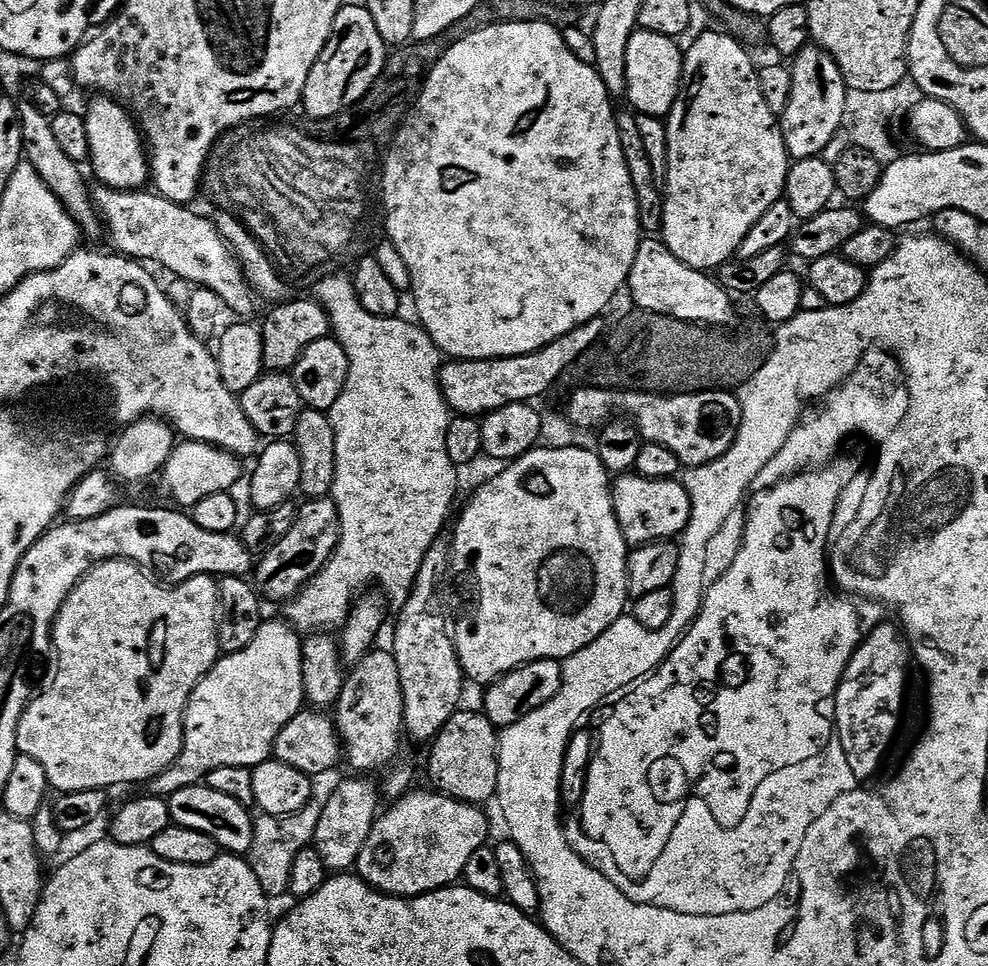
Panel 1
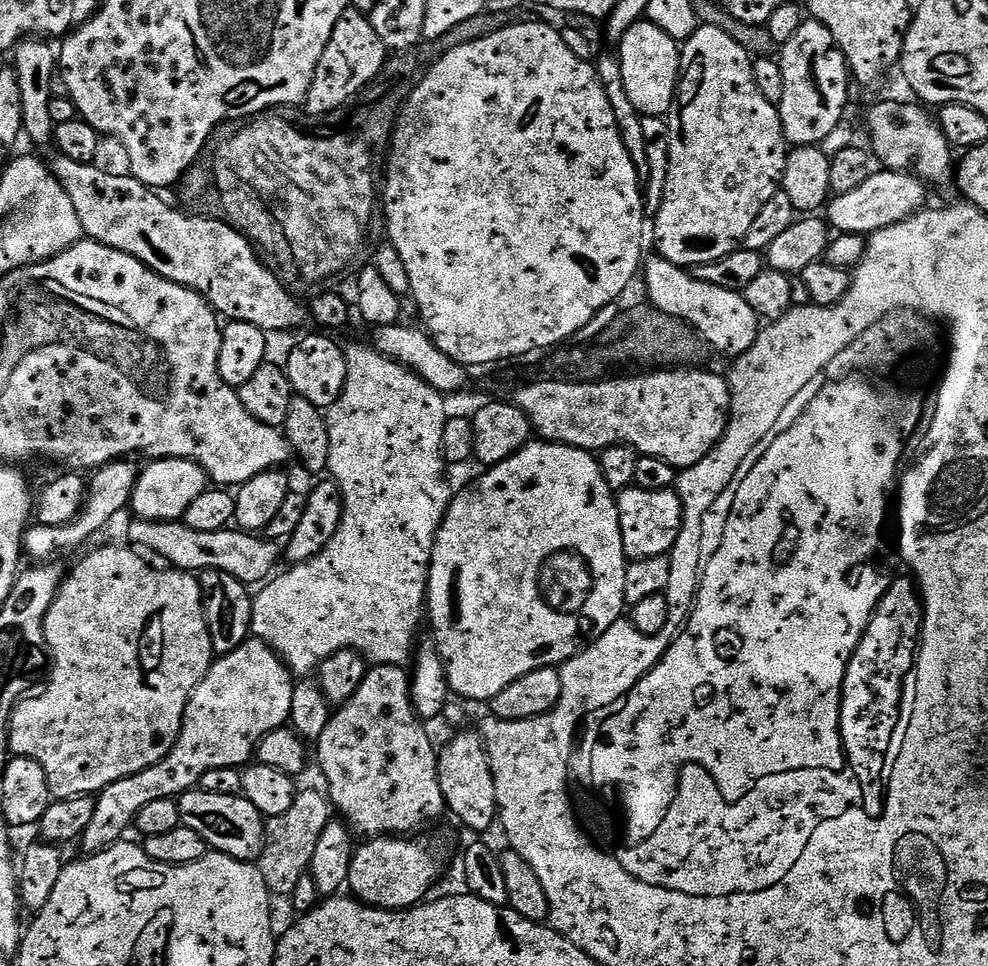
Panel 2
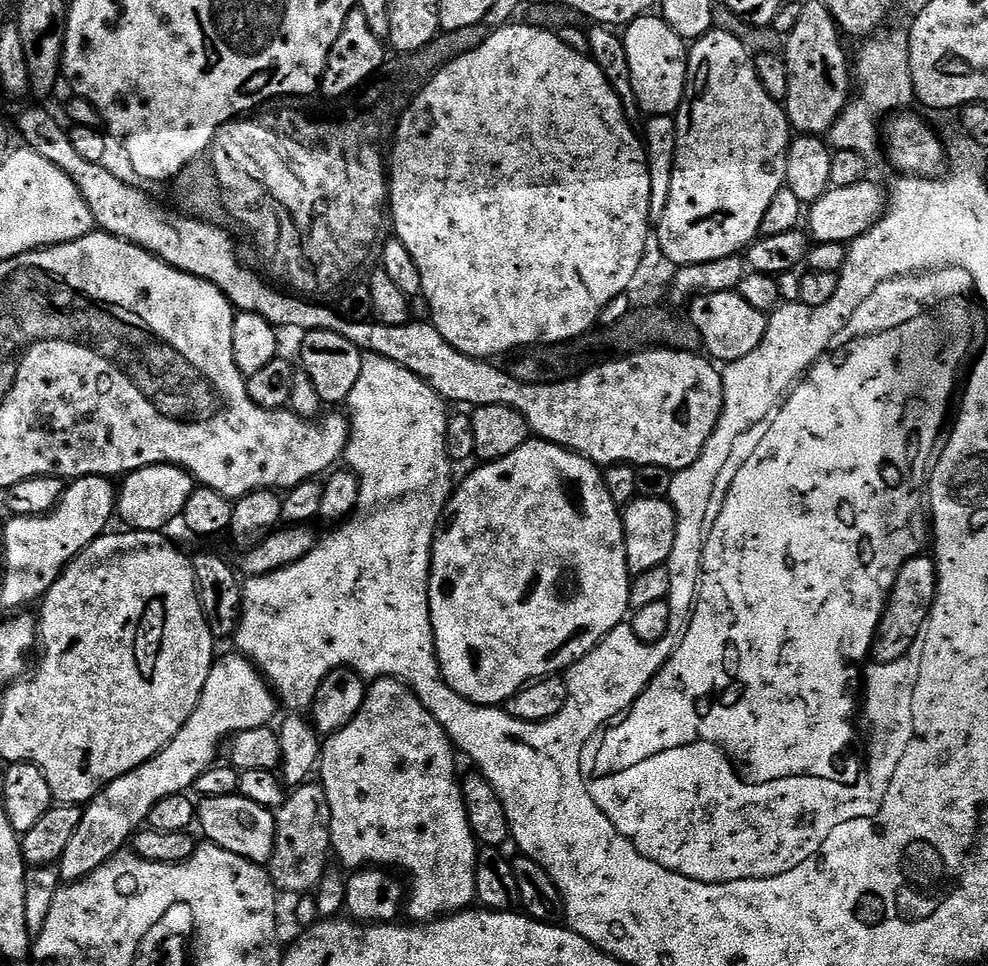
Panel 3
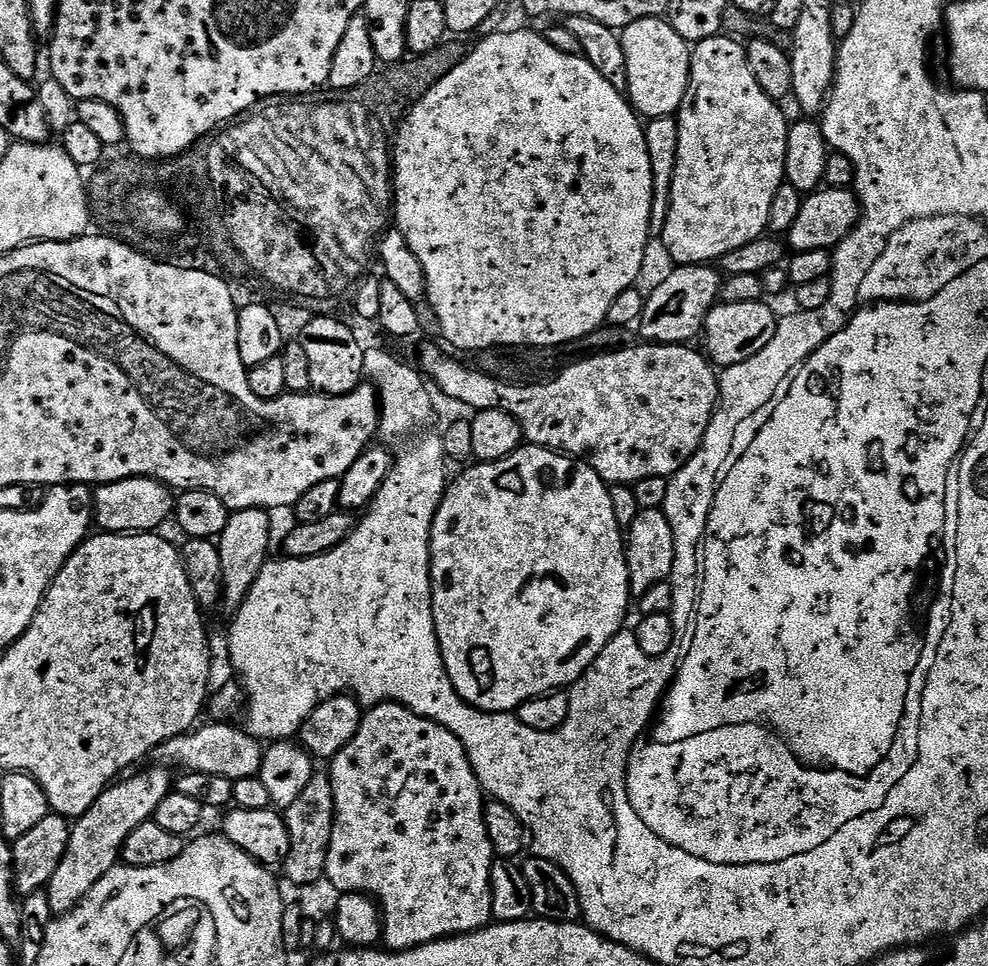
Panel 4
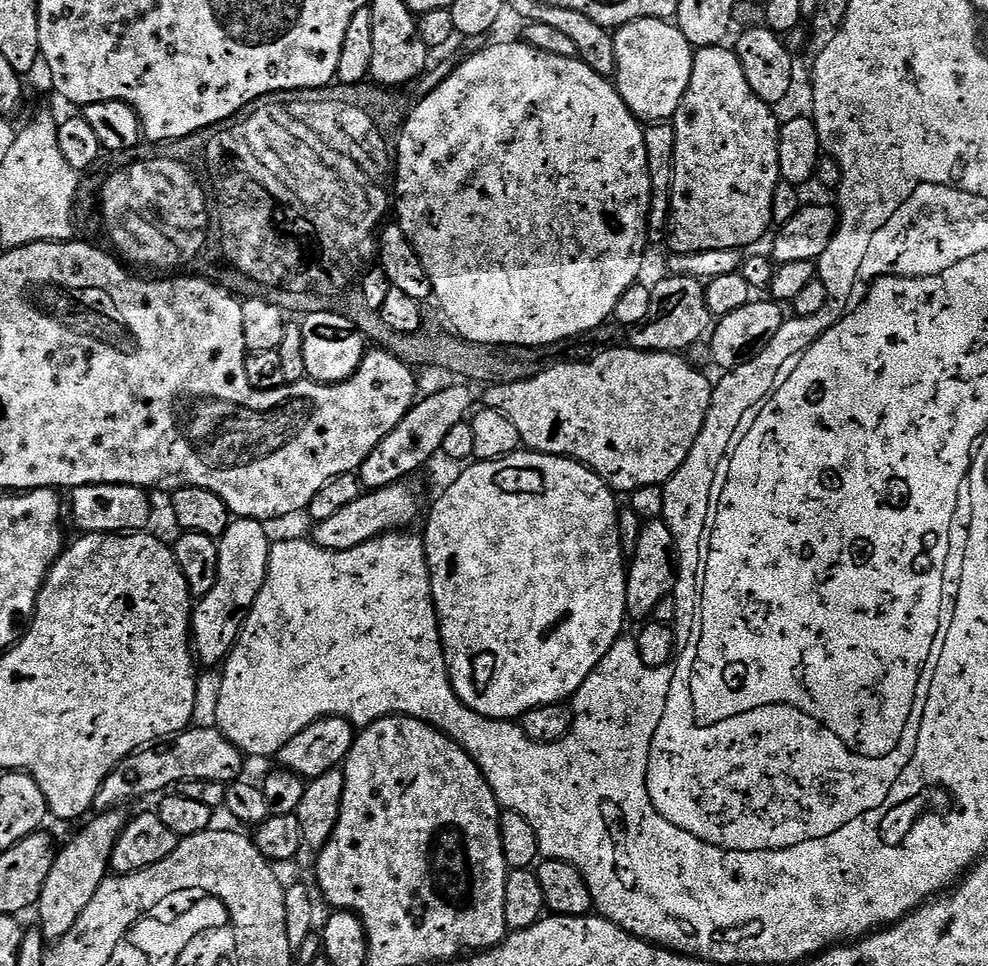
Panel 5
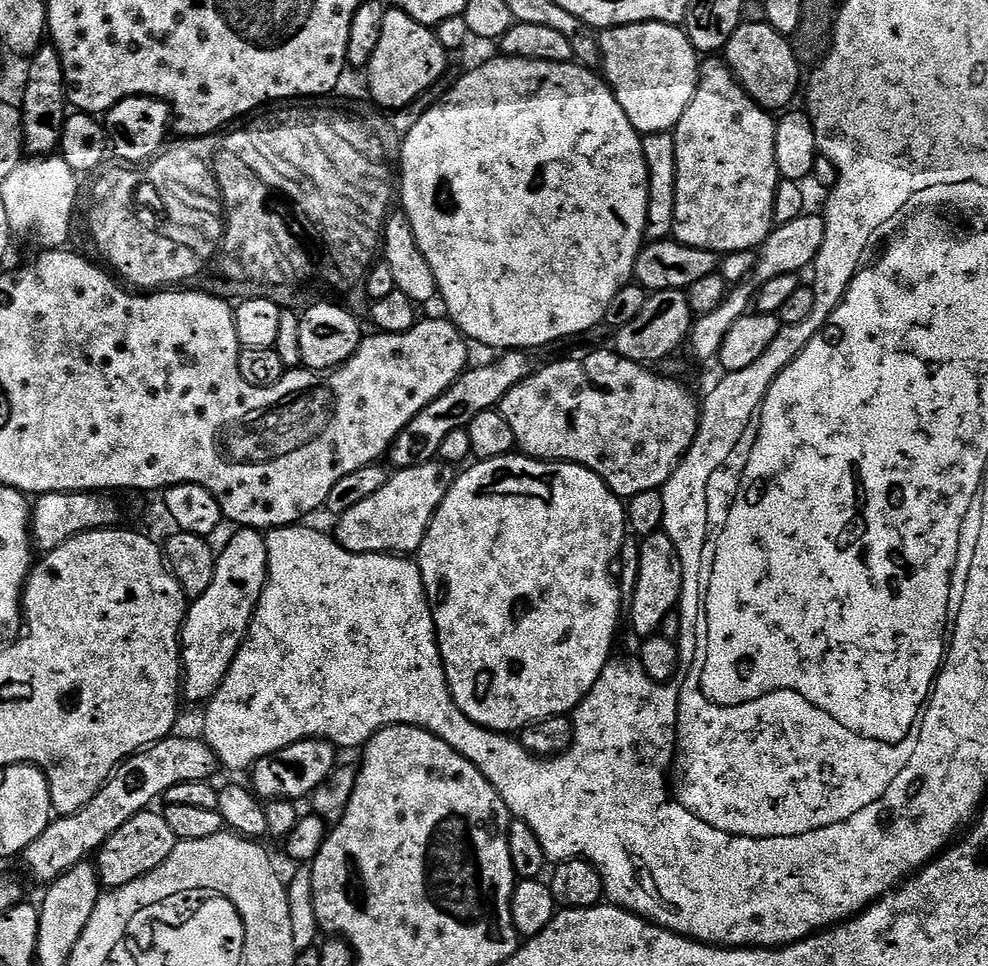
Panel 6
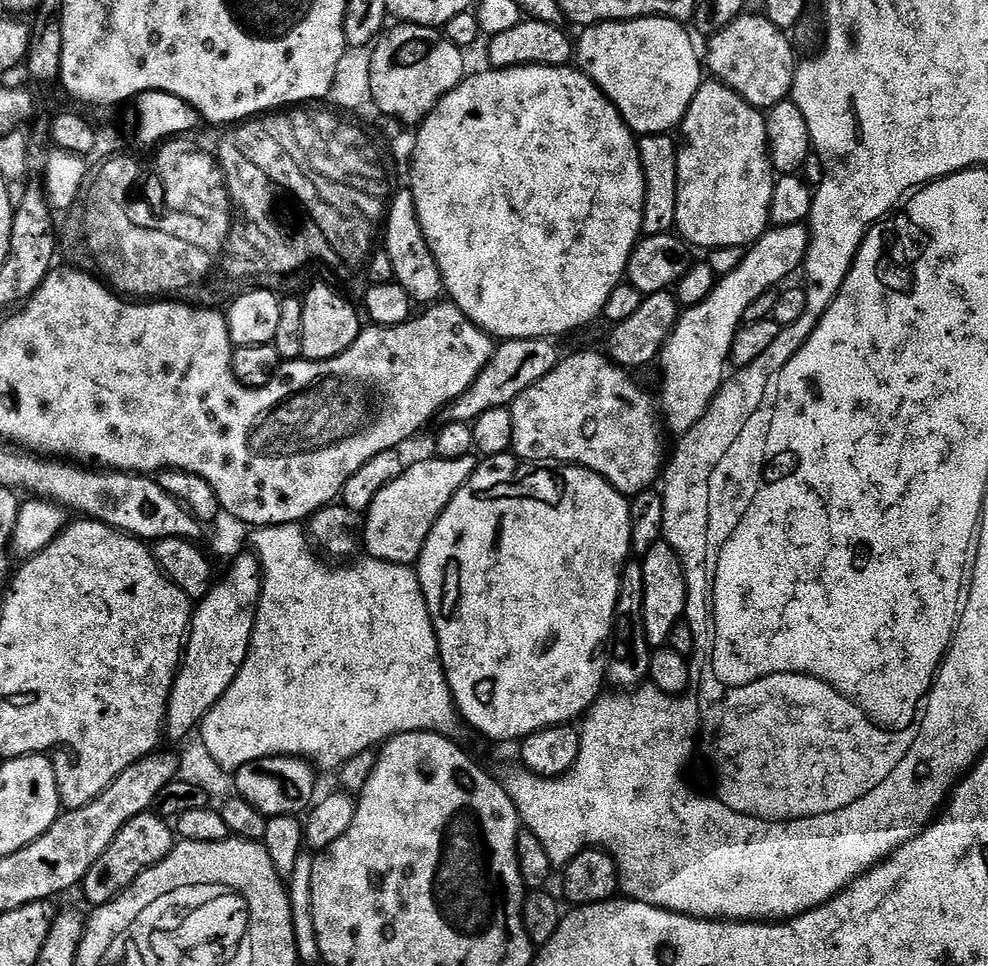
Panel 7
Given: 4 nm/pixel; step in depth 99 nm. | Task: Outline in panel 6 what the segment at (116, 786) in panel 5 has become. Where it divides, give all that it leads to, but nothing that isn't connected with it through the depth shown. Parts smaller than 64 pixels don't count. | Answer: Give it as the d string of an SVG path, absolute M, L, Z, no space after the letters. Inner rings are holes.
M173 734L167 740L149 744L147 748L129 755L86 807L69 816L53 819L46 831L34 838L34 842L30 842L30 846L22 853L22 861L40 886L47 886L66 874L66 870L85 863L89 857L99 852L106 838L114 834L114 830L126 826L132 816L155 805L152 803L159 801L164 792L170 790L170 786L195 780L207 781L212 778L208 776L215 774L216 768L216 755L203 739L187 740L184 736Z

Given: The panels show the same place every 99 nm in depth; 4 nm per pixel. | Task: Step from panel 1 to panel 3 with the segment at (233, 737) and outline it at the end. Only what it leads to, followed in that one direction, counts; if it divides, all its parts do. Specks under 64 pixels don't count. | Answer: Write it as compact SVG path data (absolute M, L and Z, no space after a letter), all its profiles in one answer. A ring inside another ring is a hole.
M239 654L231 655L221 655L213 663L210 678L206 678L206 686L202 686L198 706L194 706L194 714L190 714L186 726L178 730L175 738L157 756L122 778L111 780L94 799L88 801L82 822L78 822L78 830L74 830L74 838L70 838L60 859L58 871L61 881L84 880L117 855L123 849L120 847L131 841L147 821L150 810L154 810L162 798L187 793L199 776L217 763L216 751L220 743L222 748L225 741L240 732L266 728L273 723L271 720L276 716L278 700L268 681L251 660Z

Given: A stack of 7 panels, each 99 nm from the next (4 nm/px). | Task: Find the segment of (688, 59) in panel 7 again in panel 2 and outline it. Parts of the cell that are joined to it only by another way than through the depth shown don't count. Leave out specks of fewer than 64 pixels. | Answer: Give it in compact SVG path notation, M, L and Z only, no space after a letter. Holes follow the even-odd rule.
M647 18L630 26L628 33L618 42L618 59L626 94L634 102L640 115L667 117L676 102L676 85L680 83L681 45L666 30L658 30Z

